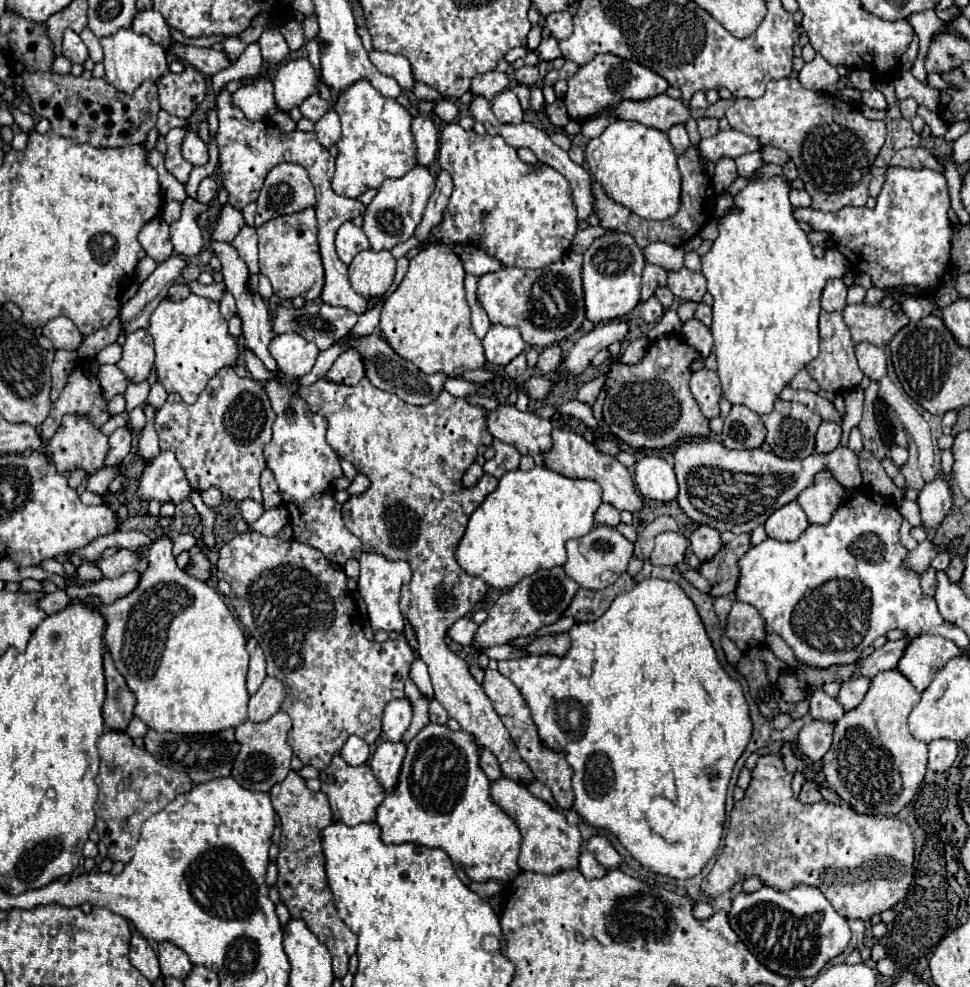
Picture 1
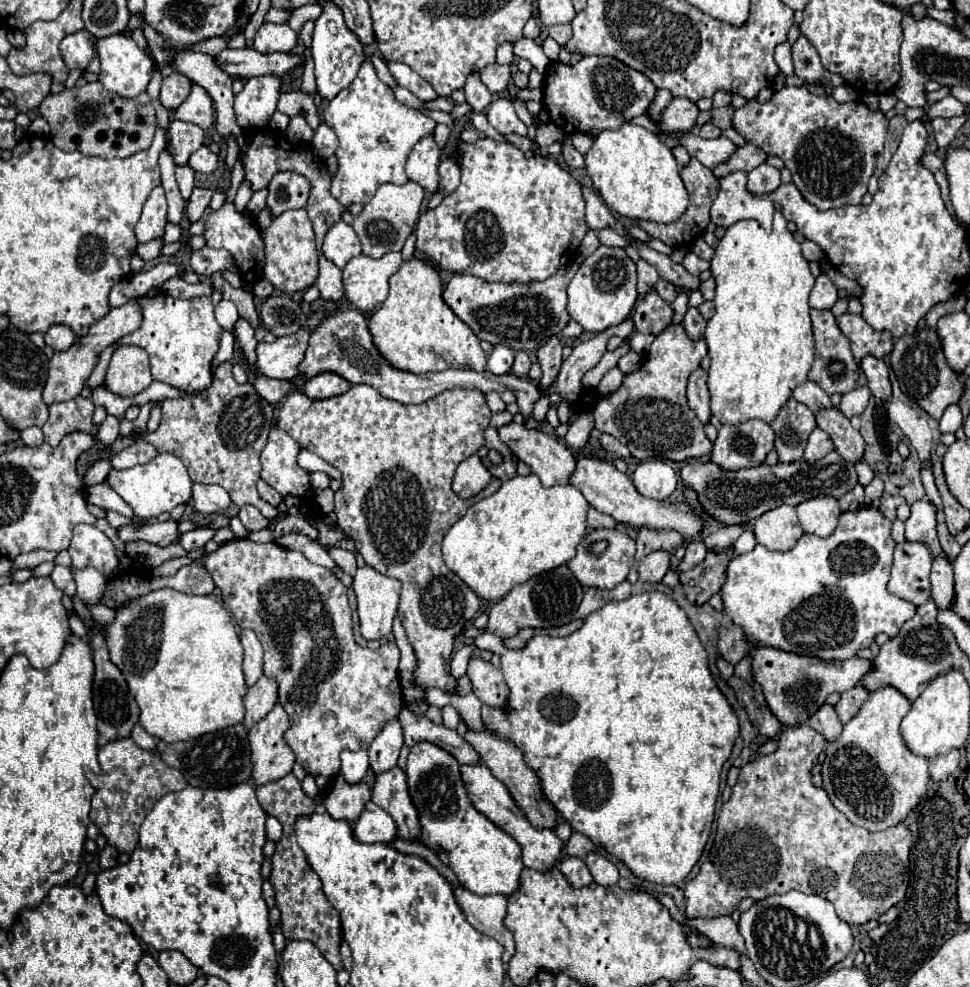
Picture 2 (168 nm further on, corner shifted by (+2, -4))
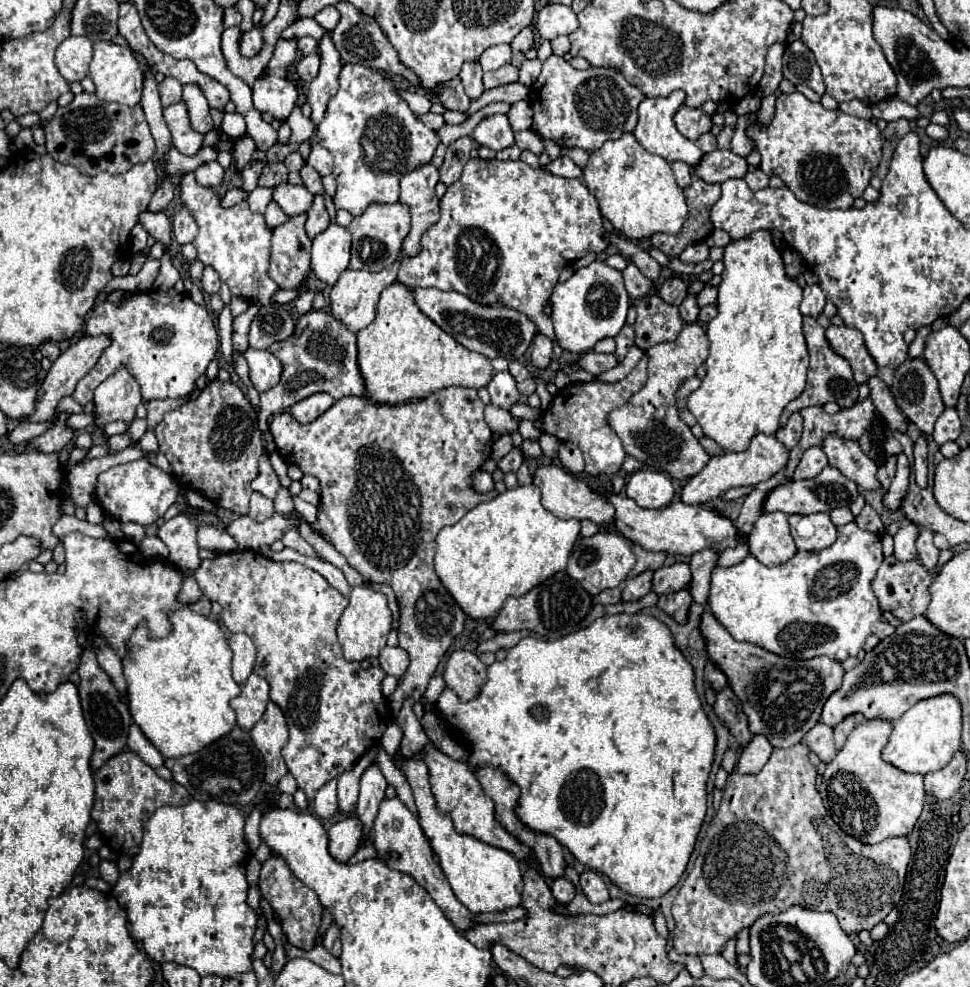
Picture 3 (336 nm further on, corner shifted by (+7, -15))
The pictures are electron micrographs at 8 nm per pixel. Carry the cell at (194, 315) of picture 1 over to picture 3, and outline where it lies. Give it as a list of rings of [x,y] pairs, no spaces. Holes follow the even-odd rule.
[[[148,291],[136,293],[122,305],[104,301],[96,305],[86,323],[84,335],[110,335],[112,343],[98,359],[96,367],[76,385],[74,399],[86,405],[94,389],[112,375],[118,367],[126,367],[140,383],[142,397],[150,399],[178,399],[186,397],[196,381],[204,375],[208,363],[218,351],[218,333],[210,313],[198,307],[186,293]]]

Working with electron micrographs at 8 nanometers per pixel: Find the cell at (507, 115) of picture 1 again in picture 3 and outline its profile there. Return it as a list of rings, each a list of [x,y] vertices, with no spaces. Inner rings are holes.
[[[506,115],[486,117],[484,121],[478,123],[472,137],[480,145],[486,145],[486,147],[490,147],[494,151],[500,151],[500,149],[506,149],[506,147],[514,145],[514,131],[512,131]]]

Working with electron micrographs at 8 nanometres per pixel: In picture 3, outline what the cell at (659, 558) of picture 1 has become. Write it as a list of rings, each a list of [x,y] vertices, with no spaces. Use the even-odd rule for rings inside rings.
[[[644,571],[638,577],[626,581],[626,585],[622,589],[622,599],[624,601],[638,601],[644,595],[648,595],[650,587],[652,587],[652,575],[654,575],[654,571]]]

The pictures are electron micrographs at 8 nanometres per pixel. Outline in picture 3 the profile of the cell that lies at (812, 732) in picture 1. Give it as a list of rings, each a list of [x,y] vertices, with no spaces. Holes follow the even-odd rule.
[[[804,743],[788,749],[774,749],[760,773],[742,775],[732,771],[728,775],[720,809],[702,839],[692,873],[688,873],[672,903],[672,915],[676,921],[672,941],[678,953],[722,953],[726,941],[740,929],[750,927],[760,915],[780,913],[792,905],[812,911],[830,911],[836,915],[844,933],[860,933],[878,925],[900,901],[906,869],[912,857],[908,839],[890,837],[876,845],[864,845],[846,835],[830,817],[820,793],[816,791],[816,767],[810,763],[808,753],[810,749]],[[756,827],[762,831],[756,831]],[[774,841],[782,851],[774,851]]]

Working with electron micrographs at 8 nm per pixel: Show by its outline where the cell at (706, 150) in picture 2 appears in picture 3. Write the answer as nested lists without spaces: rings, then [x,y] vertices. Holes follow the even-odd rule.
[[[674,91],[670,93],[668,97],[654,97],[654,99],[644,99],[638,107],[638,125],[634,129],[634,137],[636,141],[652,155],[660,155],[662,159],[666,159],[668,163],[672,161],[684,161],[688,163],[690,167],[696,167],[704,153],[696,147],[694,141],[682,137],[678,133],[678,129],[674,127],[674,121],[672,121],[672,115],[678,111],[678,107],[684,103],[684,93],[682,91]]]

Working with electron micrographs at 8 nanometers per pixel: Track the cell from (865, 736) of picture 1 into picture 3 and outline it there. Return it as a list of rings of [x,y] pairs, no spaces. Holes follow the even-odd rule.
[[[868,719],[852,729],[844,747],[826,765],[820,783],[824,807],[840,829],[862,843],[880,843],[888,837],[908,835],[924,805],[922,775],[910,775],[882,759],[882,747],[890,739],[894,725],[886,719]]]

